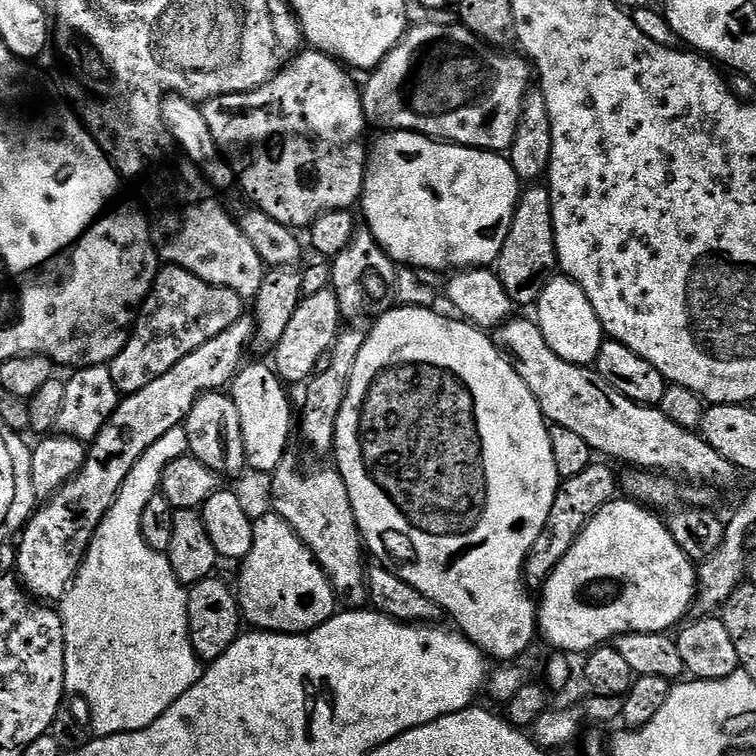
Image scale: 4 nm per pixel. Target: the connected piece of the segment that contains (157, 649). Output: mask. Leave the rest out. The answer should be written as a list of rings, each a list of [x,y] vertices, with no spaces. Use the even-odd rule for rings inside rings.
[[[184,427],[166,430],[126,474],[122,490],[114,498],[110,510],[102,518],[88,547],[88,553],[76,571],[76,577],[64,599],[59,601],[64,635],[64,686],[71,695],[86,698],[92,715],[92,731],[96,736],[126,734],[148,728],[194,682],[200,679],[202,661],[190,642],[188,629],[188,593],[174,574],[167,555],[150,550],[142,538],[142,510],[150,498],[157,496],[160,479],[174,458],[189,455]]]

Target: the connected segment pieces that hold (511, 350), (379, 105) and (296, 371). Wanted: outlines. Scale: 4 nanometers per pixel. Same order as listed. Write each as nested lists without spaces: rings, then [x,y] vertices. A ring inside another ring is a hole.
[[[509,318],[495,329],[496,347],[512,363],[522,382],[526,382],[545,420],[566,426],[566,430],[574,430],[574,434],[586,438],[593,453],[600,455],[601,452],[604,455],[601,457],[621,460],[628,464],[624,466],[636,470],[647,470],[681,481],[693,480],[696,486],[717,484],[724,488],[735,482],[738,477],[736,467],[726,462],[726,458],[722,458],[714,446],[704,441],[703,436],[691,428],[670,422],[659,407],[639,404],[618,394],[618,390],[614,390],[606,378],[596,373],[595,367],[571,364],[558,358],[558,354],[550,350],[546,338],[542,338],[542,330],[535,319],[516,319]]]
[[[461,23],[450,26],[411,25],[398,46],[394,46],[394,50],[390,50],[390,54],[386,54],[382,63],[367,77],[368,85],[362,88],[364,112],[369,121],[376,123],[377,120],[384,130],[420,132],[441,142],[483,148],[485,152],[507,153],[514,142],[524,95],[530,90],[529,61],[523,55],[508,54],[485,44]]]
[[[331,287],[305,295],[298,310],[294,310],[294,318],[290,318],[282,338],[276,343],[274,367],[277,376],[289,385],[296,384],[299,380],[307,381],[321,367],[325,357],[331,353],[332,345],[336,343],[341,331],[342,317],[338,298],[332,293]]]

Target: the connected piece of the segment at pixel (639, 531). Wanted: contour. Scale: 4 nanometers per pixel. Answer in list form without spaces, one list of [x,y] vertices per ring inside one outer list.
[[[631,498],[611,500],[578,534],[574,546],[545,582],[538,600],[538,632],[564,654],[587,654],[631,632],[662,632],[675,629],[694,608],[697,565],[674,542],[667,523],[655,511]]]

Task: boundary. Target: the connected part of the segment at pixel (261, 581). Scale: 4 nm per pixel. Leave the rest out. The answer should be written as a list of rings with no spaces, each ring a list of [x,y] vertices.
[[[265,511],[265,516],[256,516],[253,519],[254,546],[250,554],[239,565],[240,588],[238,599],[240,602],[240,615],[248,620],[253,629],[262,632],[282,632],[285,634],[303,634],[325,624],[327,620],[336,615],[338,611],[338,597],[332,589],[332,583],[318,566],[314,554],[310,554],[307,546],[294,534],[290,522],[286,522],[276,512]]]

